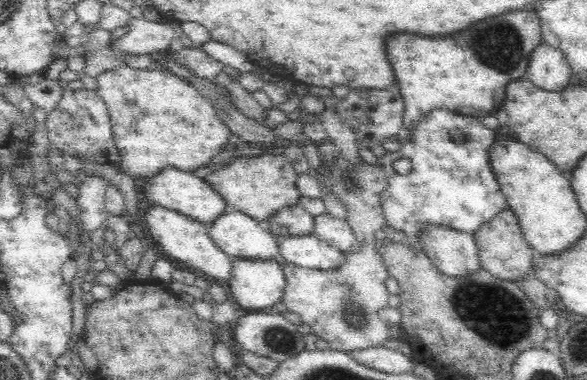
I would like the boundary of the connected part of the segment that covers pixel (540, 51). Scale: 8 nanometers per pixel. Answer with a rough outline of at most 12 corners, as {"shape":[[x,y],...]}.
{"shape":[[542,42],[530,54],[526,80],[557,93],[569,85],[564,53]]}

